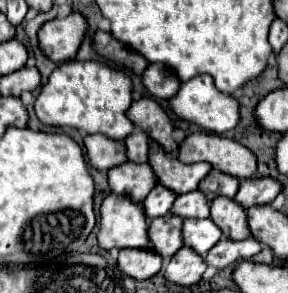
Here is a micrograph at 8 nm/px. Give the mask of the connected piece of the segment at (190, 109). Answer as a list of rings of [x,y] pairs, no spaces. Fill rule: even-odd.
[[[199,75],[199,77],[193,77],[189,79],[187,83],[181,83],[181,89],[179,89],[179,95],[175,95],[171,99],[171,109],[175,111],[175,115],[191,121],[191,123],[197,123],[199,127],[211,131],[211,133],[225,133],[229,129],[233,129],[239,119],[241,119],[241,107],[239,107],[239,101],[231,95],[225,95],[221,93],[215,83],[213,83],[213,77],[209,75]]]

